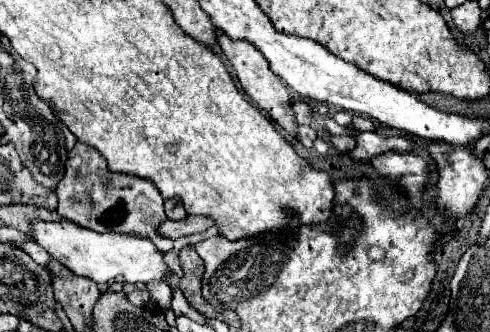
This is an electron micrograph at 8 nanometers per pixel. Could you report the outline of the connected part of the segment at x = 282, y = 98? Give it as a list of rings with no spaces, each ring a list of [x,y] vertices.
[[[220,34],[220,40],[218,40],[224,56],[230,60],[238,80],[240,80],[240,86],[242,90],[252,98],[252,102],[258,104],[258,108],[266,110],[272,120],[276,120],[284,132],[292,138],[298,138],[298,124],[294,120],[294,110],[292,110],[292,102],[290,102],[290,94],[288,94],[288,88],[286,84],[268,68],[268,60],[264,60],[264,56],[260,56],[260,52],[256,52],[256,48],[252,48],[250,44],[244,44],[244,42],[234,42],[234,40],[228,40],[224,34]]]

